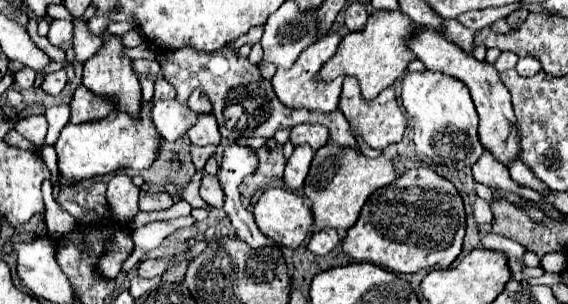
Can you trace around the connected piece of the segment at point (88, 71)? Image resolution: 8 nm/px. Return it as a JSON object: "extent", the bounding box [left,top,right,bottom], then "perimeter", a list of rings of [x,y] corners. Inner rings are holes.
{"extent":[83,34,141,118],"perimeter":[[[103,34],[103,40],[105,40],[105,46],[83,64],[83,84],[93,94],[109,98],[115,104],[117,112],[127,112],[137,118],[141,112],[141,86],[139,86],[137,74],[131,68],[131,58],[123,54],[123,44],[119,36]]]}

